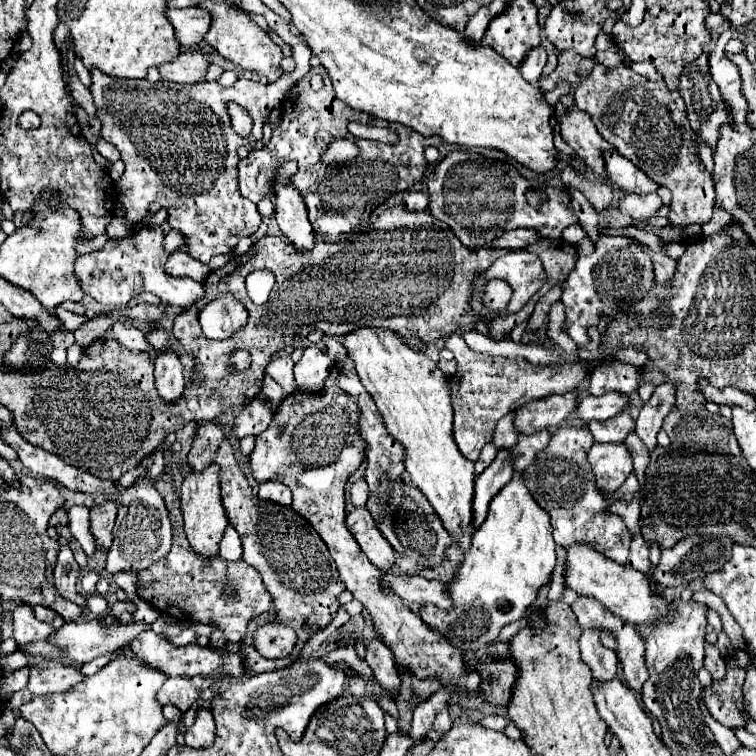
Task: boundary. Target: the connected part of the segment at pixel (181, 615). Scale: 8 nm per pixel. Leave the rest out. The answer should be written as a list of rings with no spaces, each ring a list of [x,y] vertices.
[[[164,453],[164,477],[156,481],[158,493],[166,501],[166,509],[170,513],[170,521],[174,527],[174,541],[168,555],[156,563],[152,563],[148,569],[140,569],[132,573],[136,575],[136,595],[144,599],[146,603],[154,605],[160,613],[174,617],[176,621],[196,621],[204,625],[214,625],[220,631],[224,631],[226,639],[230,641],[242,641],[246,635],[246,627],[252,619],[268,613],[274,609],[272,597],[266,591],[260,573],[250,567],[246,561],[226,561],[220,555],[216,557],[200,557],[190,547],[188,539],[184,537],[182,527],[182,513],[180,513],[180,501],[174,491],[174,479],[172,479],[172,457]]]

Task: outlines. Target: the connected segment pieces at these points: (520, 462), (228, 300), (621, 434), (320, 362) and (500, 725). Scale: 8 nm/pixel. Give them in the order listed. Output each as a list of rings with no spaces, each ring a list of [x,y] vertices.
[[[542,429],[540,433],[534,433],[532,437],[518,437],[518,443],[514,445],[516,471],[528,469],[530,463],[536,459],[536,455],[548,447],[548,443],[550,443],[548,429]]]
[[[224,293],[210,301],[198,315],[202,331],[208,339],[230,339],[248,321],[246,307],[232,295]]]
[[[620,413],[608,421],[590,421],[586,427],[596,443],[622,443],[634,429],[634,419],[630,413]]]
[[[316,345],[304,349],[302,359],[294,365],[294,377],[300,389],[304,391],[320,391],[330,373],[332,359]]]
[[[488,715],[488,717],[484,717],[480,723],[482,723],[484,727],[488,727],[488,729],[504,731],[504,729],[506,729],[506,725],[508,725],[508,719],[506,719],[506,717],[502,717],[502,715]]]

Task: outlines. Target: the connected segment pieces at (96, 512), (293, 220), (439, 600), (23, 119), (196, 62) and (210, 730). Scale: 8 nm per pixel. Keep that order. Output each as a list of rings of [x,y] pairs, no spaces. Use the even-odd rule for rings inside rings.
[[[108,499],[102,505],[96,505],[89,509],[90,533],[98,541],[100,547],[110,549],[112,545],[112,527],[116,519],[116,505],[112,499]]]
[[[286,161],[278,167],[274,177],[276,189],[276,213],[274,219],[278,221],[280,231],[298,247],[298,249],[312,249],[314,245],[314,229],[308,219],[308,209],[304,203],[302,193],[292,185],[292,177],[298,171],[296,161]]]
[[[384,573],[384,585],[392,587],[394,593],[404,599],[406,605],[418,607],[424,603],[432,603],[440,609],[452,609],[454,601],[446,589],[444,583],[440,581],[430,581],[418,575],[394,575],[394,573]]]
[[[24,111],[24,113],[20,115],[20,119],[18,119],[18,125],[20,125],[22,129],[34,129],[34,127],[40,125],[40,119],[38,119],[38,115],[36,115],[34,111]]]
[[[182,51],[174,61],[158,67],[162,79],[176,83],[200,83],[208,69],[208,59],[200,51]]]
[[[200,707],[196,715],[196,723],[186,731],[186,745],[194,749],[206,749],[208,745],[212,745],[214,735],[216,735],[214,717],[208,709]]]

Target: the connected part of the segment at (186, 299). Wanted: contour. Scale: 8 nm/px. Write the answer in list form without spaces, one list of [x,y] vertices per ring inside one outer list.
[[[140,227],[122,239],[108,239],[106,245],[94,253],[80,257],[76,273],[82,277],[84,291],[110,309],[124,309],[128,301],[144,291],[158,295],[168,305],[190,307],[196,303],[204,289],[202,283],[189,277],[172,277],[164,271],[164,265],[172,253],[164,249],[162,227]]]

